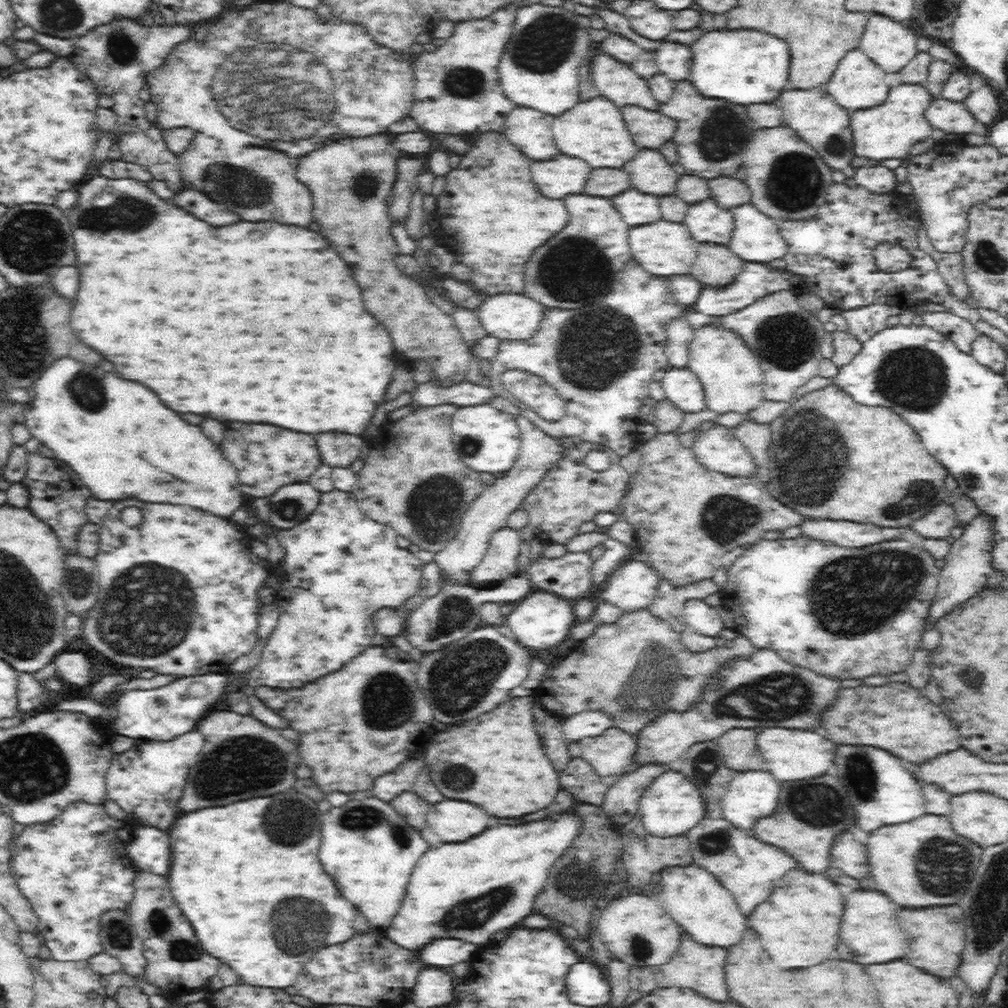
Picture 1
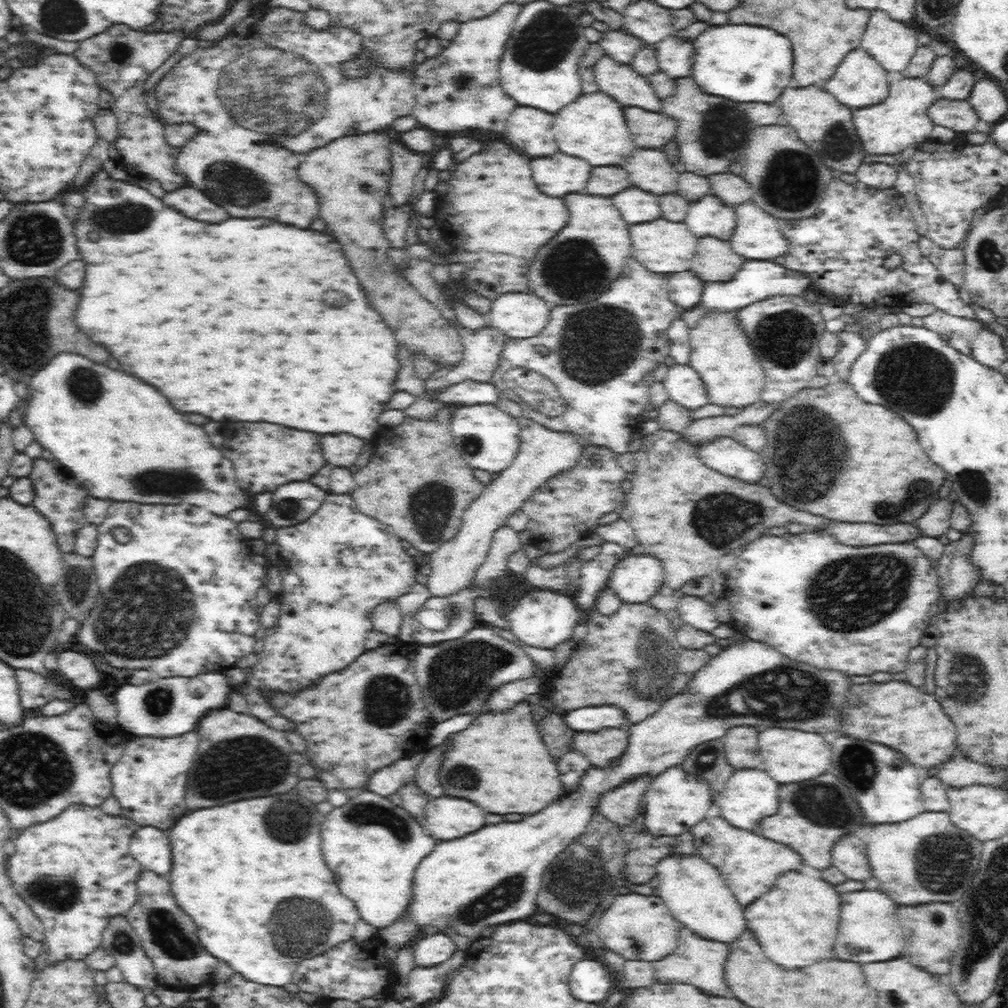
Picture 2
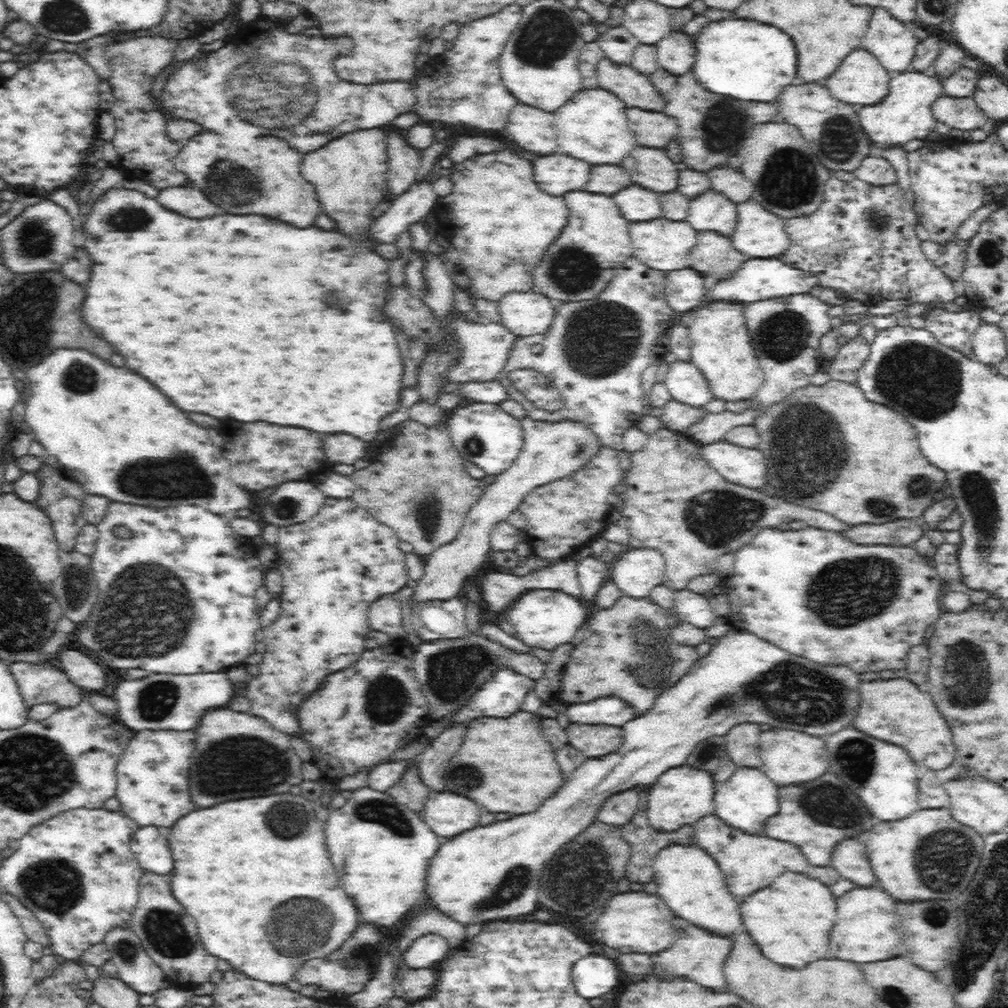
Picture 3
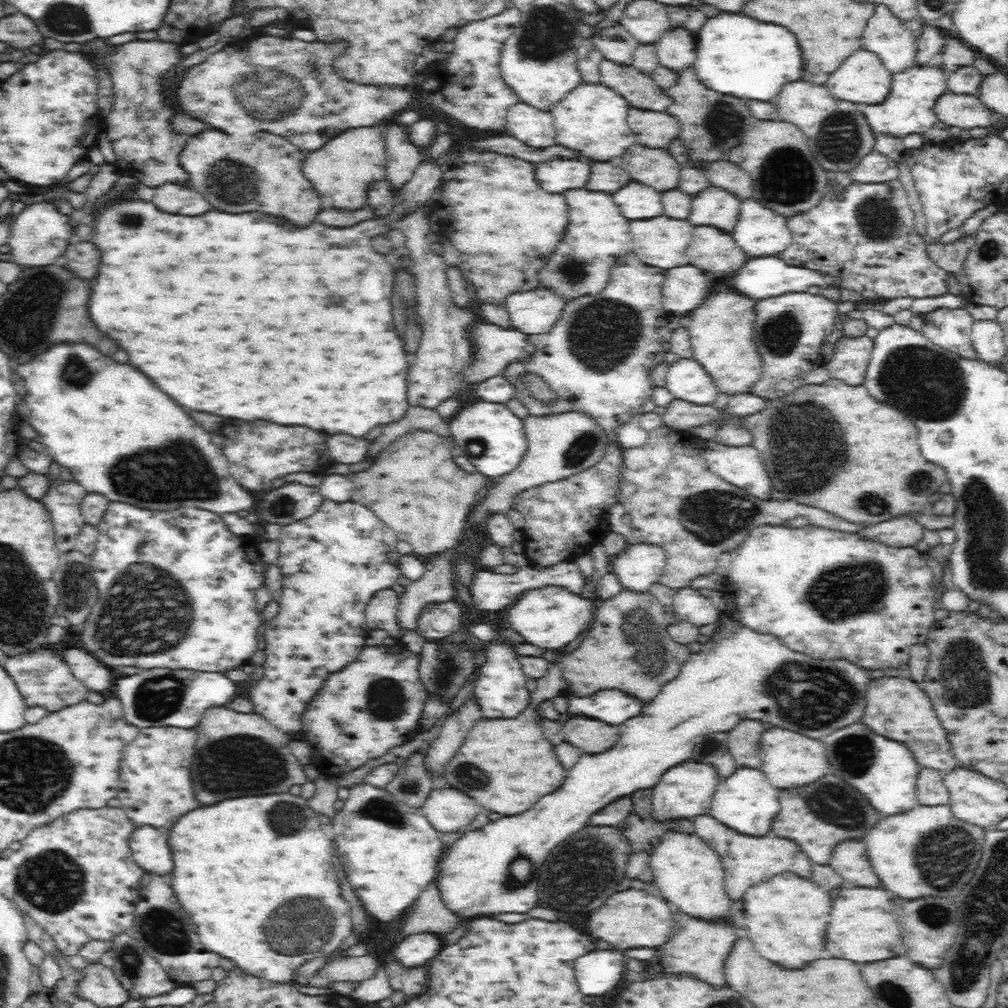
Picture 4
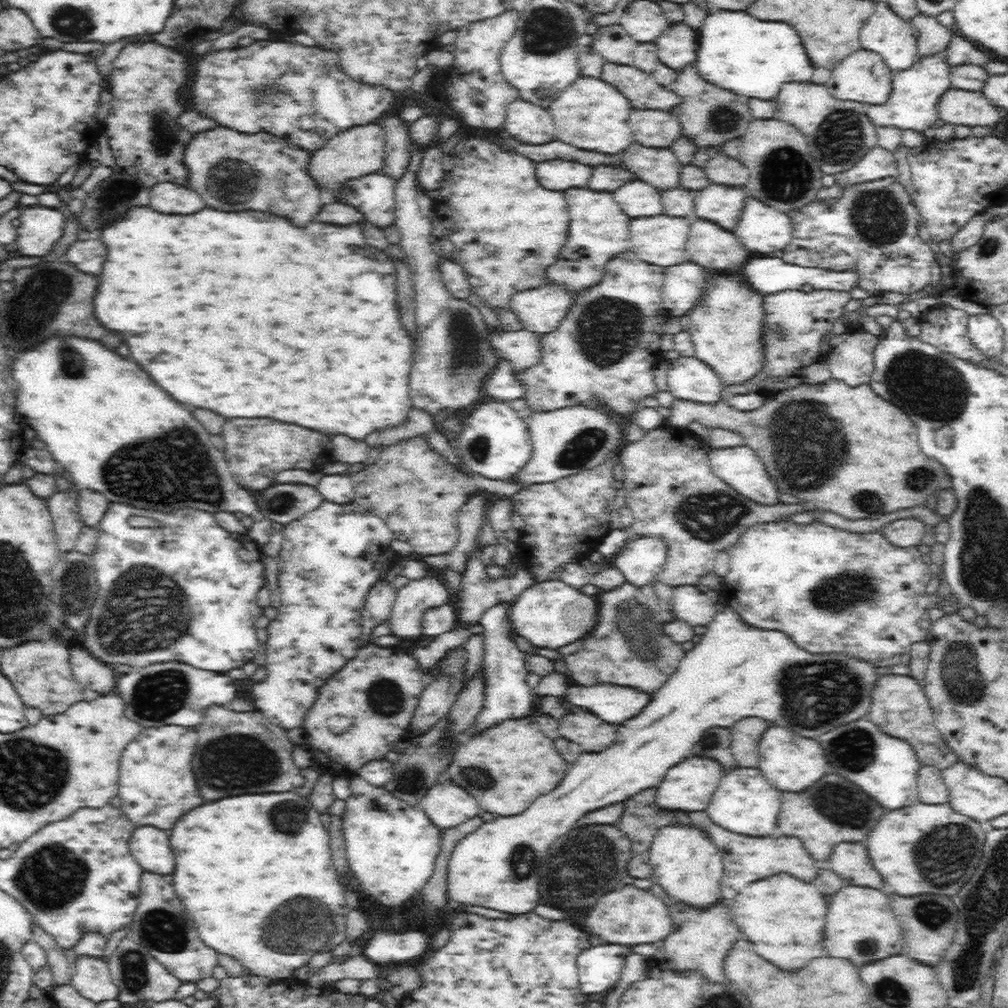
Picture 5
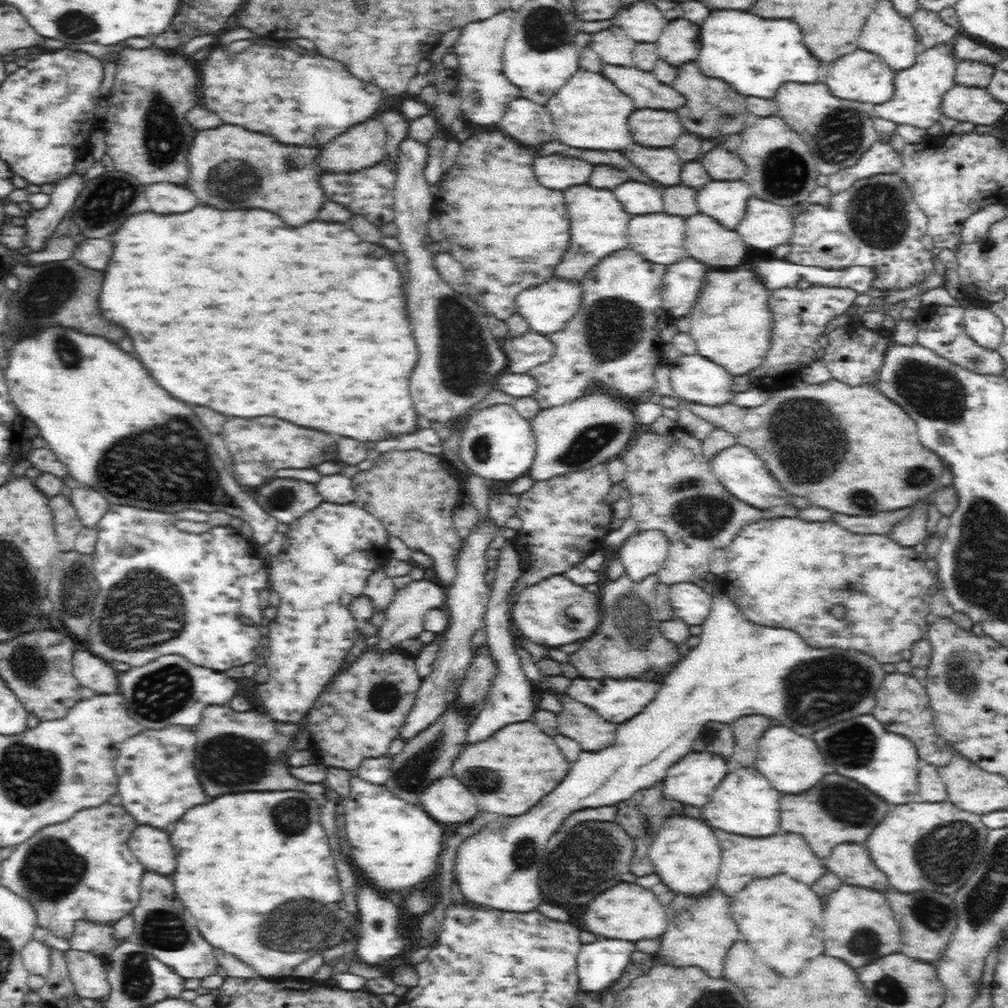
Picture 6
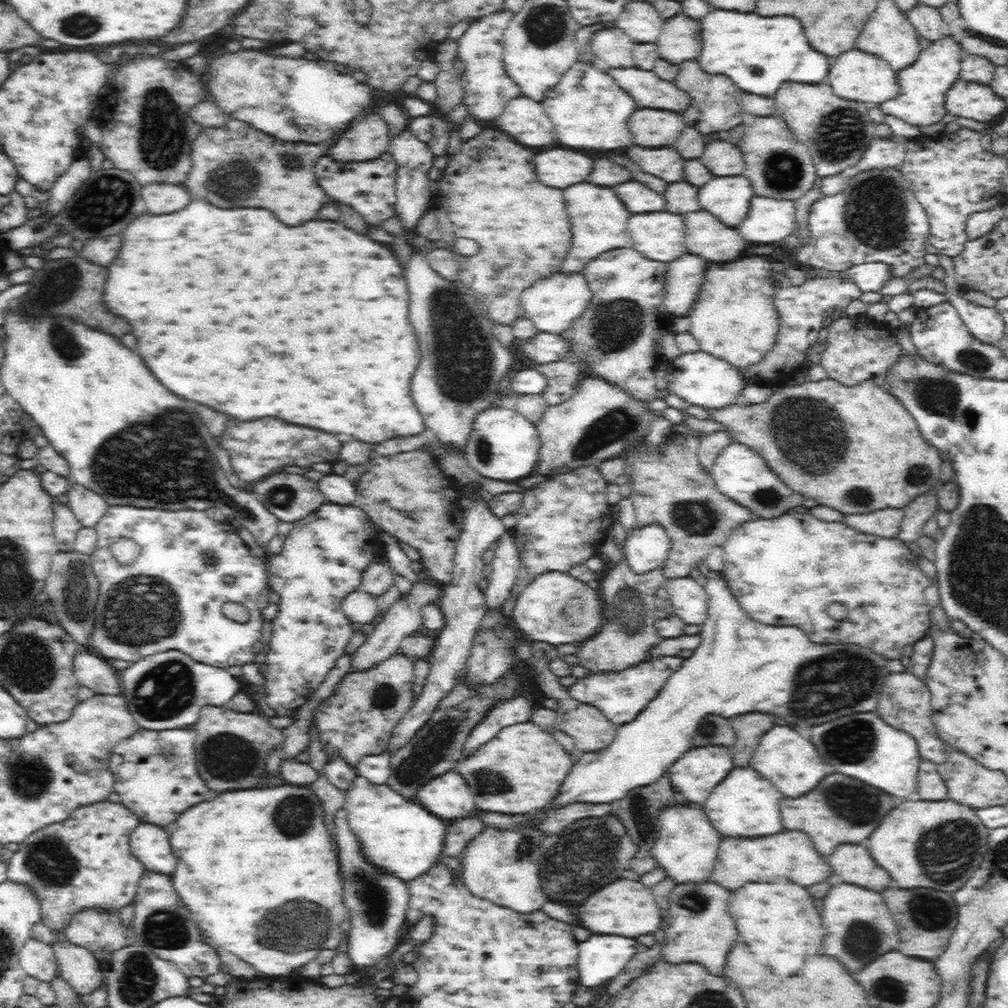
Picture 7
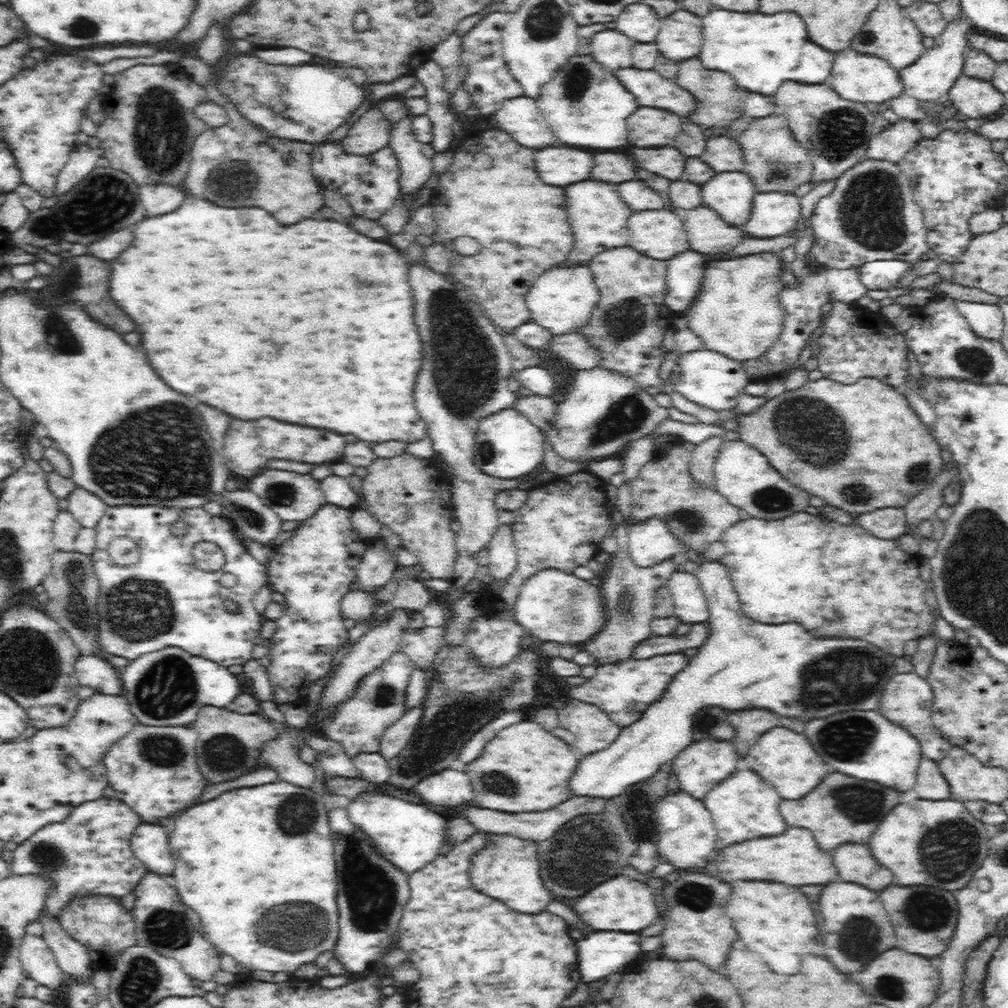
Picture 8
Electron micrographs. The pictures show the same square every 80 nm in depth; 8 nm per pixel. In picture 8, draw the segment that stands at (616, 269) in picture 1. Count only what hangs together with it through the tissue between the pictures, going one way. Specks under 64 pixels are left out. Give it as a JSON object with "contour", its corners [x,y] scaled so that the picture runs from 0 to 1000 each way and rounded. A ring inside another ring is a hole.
{"contour":[[[571,181],[562,188],[562,200],[563,200],[563,218],[567,222],[568,246],[562,255],[562,266],[574,265],[577,260],[584,260],[586,256],[594,253],[596,250],[625,244],[623,217],[628,211],[613,194],[609,183],[601,181]]]}

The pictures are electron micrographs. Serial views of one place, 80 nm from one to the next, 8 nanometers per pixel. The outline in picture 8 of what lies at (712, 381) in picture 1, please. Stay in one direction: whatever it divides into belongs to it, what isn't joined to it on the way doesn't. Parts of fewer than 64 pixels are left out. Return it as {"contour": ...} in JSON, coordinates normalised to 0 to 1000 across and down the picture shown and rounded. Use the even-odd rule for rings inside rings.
{"contour":[[[768,251],[700,260],[695,290],[687,305],[679,310],[683,324],[695,336],[696,345],[734,361],[749,358],[767,345],[778,319],[770,298],[778,284],[774,277],[775,265]]]}

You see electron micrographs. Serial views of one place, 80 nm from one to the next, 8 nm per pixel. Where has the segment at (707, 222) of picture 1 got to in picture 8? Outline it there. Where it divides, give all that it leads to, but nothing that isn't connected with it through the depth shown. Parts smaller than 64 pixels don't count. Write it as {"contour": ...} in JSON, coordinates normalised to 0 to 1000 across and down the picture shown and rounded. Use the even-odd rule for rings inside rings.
{"contour":[[[737,170],[709,173],[695,184],[695,201],[706,207],[720,222],[733,225],[745,214],[745,203],[751,192],[746,178]]]}

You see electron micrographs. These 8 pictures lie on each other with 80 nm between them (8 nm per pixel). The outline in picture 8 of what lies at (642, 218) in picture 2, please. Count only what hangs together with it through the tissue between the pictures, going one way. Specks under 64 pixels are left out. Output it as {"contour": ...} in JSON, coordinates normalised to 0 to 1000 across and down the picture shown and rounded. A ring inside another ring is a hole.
{"contour":[[[625,179],[619,183],[611,185],[615,196],[625,204],[628,209],[650,209],[661,204],[661,200],[649,188],[645,188],[643,185],[639,185],[633,179]]]}

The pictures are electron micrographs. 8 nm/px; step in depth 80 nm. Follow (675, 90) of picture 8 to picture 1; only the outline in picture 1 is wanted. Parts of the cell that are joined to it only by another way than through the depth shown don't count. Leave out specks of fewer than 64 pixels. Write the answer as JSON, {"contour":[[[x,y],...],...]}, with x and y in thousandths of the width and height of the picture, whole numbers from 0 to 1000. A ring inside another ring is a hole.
{"contour":[[[596,51],[585,58],[583,65],[587,83],[597,98],[611,105],[633,103],[637,107],[653,107],[641,79],[631,75],[624,63],[613,62],[609,56]]]}

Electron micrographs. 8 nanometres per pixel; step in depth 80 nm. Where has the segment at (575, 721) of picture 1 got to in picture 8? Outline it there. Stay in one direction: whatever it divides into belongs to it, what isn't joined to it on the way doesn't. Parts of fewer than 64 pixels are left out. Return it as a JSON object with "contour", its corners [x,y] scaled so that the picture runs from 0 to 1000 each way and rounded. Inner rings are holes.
{"contour":[[[678,648],[660,649],[639,655],[627,654],[614,661],[593,662],[590,671],[575,681],[564,681],[561,688],[571,694],[592,700],[614,721],[623,720],[635,712],[644,698],[655,692],[664,676],[683,659],[683,655],[684,652]]]}

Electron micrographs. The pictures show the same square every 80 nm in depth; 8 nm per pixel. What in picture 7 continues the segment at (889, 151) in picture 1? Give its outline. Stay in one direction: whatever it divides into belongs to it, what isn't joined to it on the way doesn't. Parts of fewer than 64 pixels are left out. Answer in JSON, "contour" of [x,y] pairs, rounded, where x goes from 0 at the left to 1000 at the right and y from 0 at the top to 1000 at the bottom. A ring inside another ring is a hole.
{"contour":[[[943,37],[930,40],[915,49],[908,63],[893,69],[889,73],[890,97],[877,101],[871,108],[877,115],[887,115],[910,126],[925,125],[938,114],[936,107],[937,95],[951,80],[951,70],[955,55],[950,49],[950,42]]]}

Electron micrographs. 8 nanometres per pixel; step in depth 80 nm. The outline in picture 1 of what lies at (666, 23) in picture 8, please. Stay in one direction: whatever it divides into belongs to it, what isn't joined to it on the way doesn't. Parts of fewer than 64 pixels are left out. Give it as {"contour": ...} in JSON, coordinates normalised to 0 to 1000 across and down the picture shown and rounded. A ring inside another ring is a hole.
{"contour":[[[661,43],[650,50],[649,54],[655,73],[663,75],[664,79],[684,79],[688,54],[683,46]]]}

